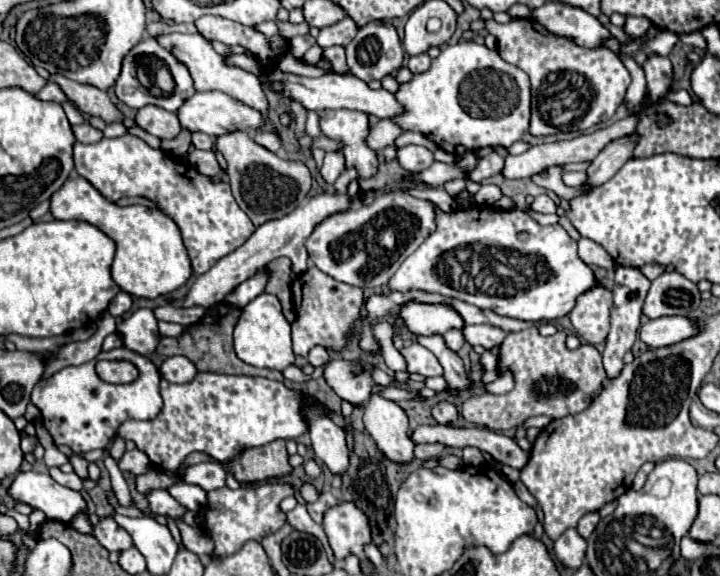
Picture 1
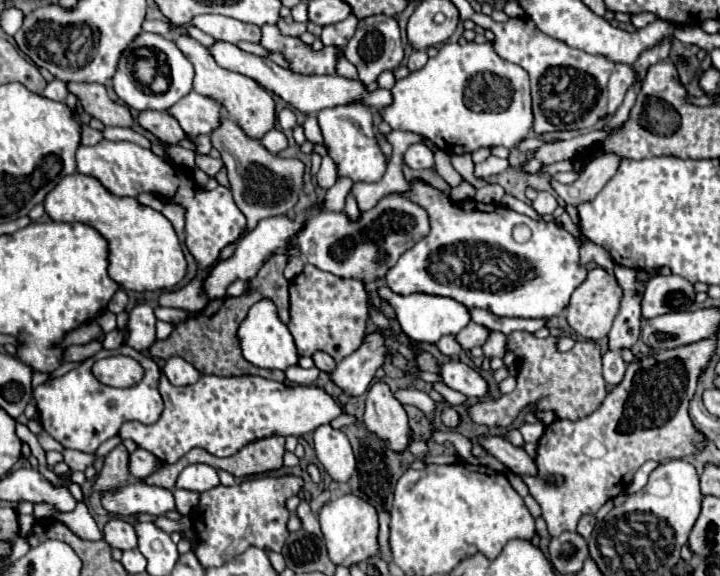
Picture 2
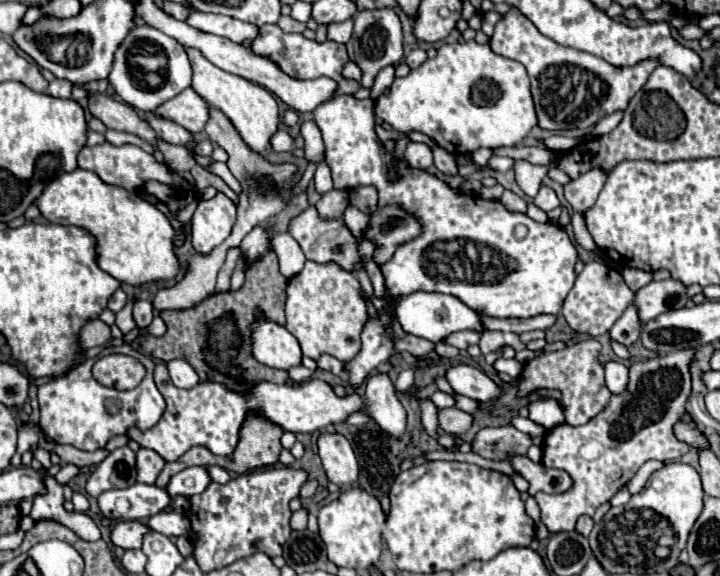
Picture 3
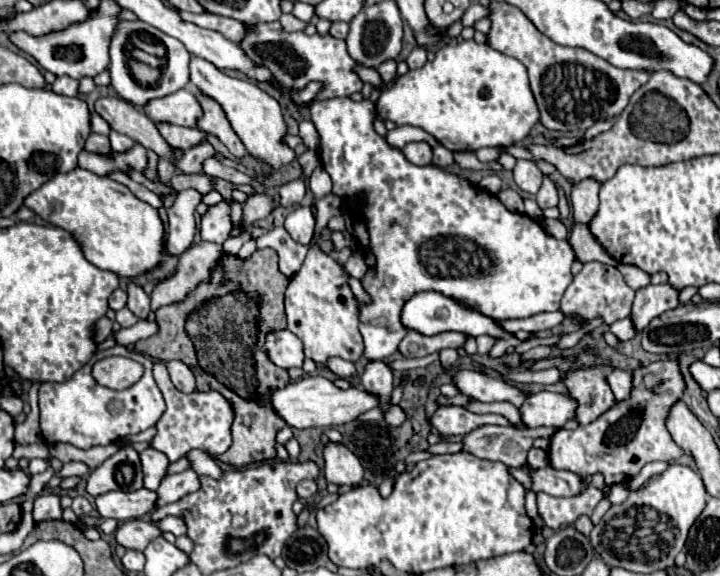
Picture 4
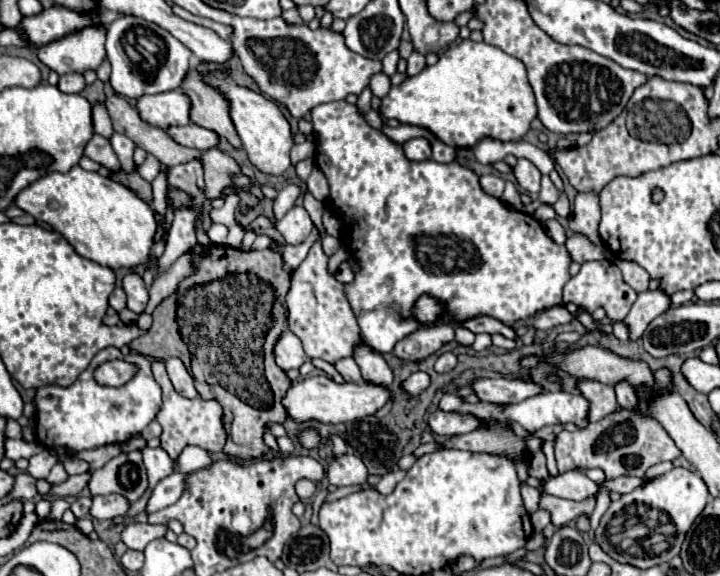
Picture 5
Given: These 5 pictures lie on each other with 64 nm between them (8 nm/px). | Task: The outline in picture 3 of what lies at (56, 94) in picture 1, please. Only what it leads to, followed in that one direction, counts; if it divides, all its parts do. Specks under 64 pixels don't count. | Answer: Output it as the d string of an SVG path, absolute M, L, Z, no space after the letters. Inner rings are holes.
M54 80L54 82L50 82L50 86L48 86L48 94L50 96L56 96L56 98L70 98L70 94L72 94L72 82L68 82L68 80Z

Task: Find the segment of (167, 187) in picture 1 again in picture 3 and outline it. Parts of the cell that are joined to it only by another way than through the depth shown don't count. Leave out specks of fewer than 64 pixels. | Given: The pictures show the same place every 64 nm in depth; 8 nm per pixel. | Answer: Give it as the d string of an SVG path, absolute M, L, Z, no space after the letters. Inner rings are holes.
M104 142L104 144L94 146L94 148L88 148L88 146L86 146L86 148L80 150L78 166L84 168L84 170L96 172L106 184L116 184L116 186L128 188L128 190L132 190L132 192L144 188L144 184L146 184L148 180L158 180L158 182L162 182L162 184L172 186L172 172L170 172L166 166L158 164L158 162L154 160L154 156L148 154L148 152L144 152L140 146L130 146L130 144L126 144L126 146L116 148L116 146L112 146L110 142ZM218 192L212 200L200 200L190 222L194 248L204 254L210 252L228 238L234 222L236 206L222 192Z

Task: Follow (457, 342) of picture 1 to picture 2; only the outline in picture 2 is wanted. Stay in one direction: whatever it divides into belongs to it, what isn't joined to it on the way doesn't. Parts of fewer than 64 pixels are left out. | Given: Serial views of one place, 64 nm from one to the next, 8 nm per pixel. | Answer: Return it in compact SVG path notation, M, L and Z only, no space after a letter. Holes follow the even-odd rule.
M442 336L438 342L436 342L436 348L444 354L444 356L450 356L450 358L456 358L460 354L460 344L456 344L454 336Z

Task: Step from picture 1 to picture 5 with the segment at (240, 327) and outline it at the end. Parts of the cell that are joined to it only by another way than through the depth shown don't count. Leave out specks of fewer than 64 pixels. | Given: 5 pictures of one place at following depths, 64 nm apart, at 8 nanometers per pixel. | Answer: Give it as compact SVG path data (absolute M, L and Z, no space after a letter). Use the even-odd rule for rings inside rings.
M286 330L278 338L278 342L274 346L274 356L276 356L276 364L284 372L288 372L290 368L300 368L308 360L308 356L306 356L306 352L302 348L300 338L294 336L290 330Z

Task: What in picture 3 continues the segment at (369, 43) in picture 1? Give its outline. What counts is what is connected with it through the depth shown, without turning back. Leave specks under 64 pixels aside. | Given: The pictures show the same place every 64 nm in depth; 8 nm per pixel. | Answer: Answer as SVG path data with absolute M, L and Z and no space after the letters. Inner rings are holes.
M376 8L376 10L360 10L354 16L354 32L352 38L346 44L348 48L348 56L352 62L356 62L362 72L362 86L364 88L372 88L374 84L374 76L378 74L378 70L382 70L384 66L396 66L402 60L402 26L400 26L400 18L396 14L394 8Z

